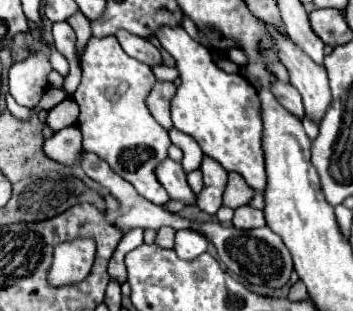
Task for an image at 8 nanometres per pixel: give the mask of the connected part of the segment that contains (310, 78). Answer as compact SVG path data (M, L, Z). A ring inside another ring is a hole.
M264 23L272 35L278 51L280 63L288 69L290 83L300 91L306 115L314 121L322 121L330 105L328 75L322 65L316 65L288 35L284 35L276 25Z

